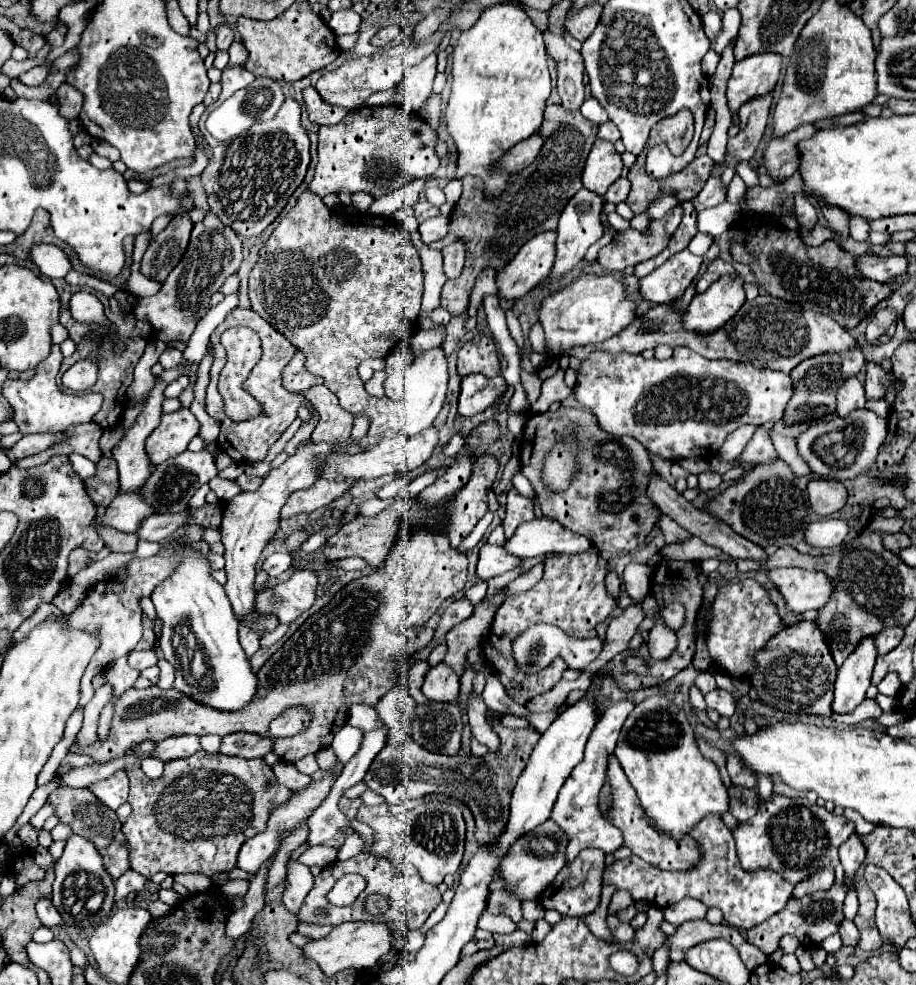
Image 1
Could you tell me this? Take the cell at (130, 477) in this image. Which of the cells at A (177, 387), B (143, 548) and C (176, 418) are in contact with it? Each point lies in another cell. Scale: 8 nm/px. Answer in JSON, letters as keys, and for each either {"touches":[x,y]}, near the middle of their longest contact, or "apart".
{"A":{"touches":[164,390]},"B":"apart","C":{"touches":[146,440]}}

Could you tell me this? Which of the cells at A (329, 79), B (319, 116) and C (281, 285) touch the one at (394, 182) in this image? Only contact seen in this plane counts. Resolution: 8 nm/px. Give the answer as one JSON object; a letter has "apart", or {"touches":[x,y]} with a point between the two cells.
{"A":{"touches":[355,107]},"B":{"touches":[335,123]},"C":{"touches":[314,193]}}

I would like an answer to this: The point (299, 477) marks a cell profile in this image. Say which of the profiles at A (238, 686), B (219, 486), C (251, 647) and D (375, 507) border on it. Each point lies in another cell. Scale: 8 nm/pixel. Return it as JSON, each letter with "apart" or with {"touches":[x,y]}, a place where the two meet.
{"A":{"touches":[231,605]},"B":{"touches":[233,497]},"C":{"touches":[251,630]},"D":"apart"}

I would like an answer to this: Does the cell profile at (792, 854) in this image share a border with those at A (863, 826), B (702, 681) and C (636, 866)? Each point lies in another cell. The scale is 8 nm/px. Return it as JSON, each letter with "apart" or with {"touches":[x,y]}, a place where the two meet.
{"A":{"touches":[851,820]},"B":"apart","C":{"touches":[757,867]}}

